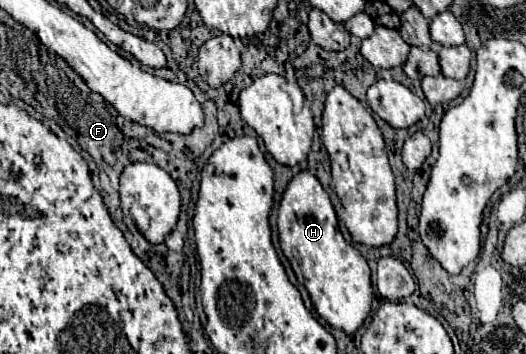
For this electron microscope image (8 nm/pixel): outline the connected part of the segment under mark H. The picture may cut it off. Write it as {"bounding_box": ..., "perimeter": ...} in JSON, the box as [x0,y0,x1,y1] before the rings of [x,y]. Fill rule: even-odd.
{"bounding_box":[278,169,372,335],"perimeter":[[[302,169],[288,183],[278,207],[280,249],[290,261],[298,283],[306,287],[318,315],[334,329],[352,335],[368,317],[372,305],[372,281],[366,259],[342,237],[330,197],[322,183]]]}

